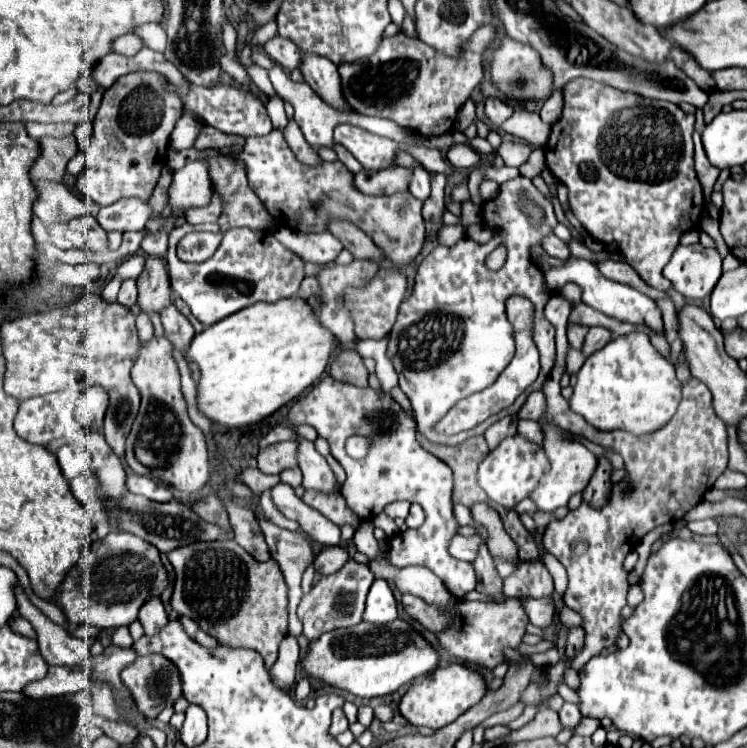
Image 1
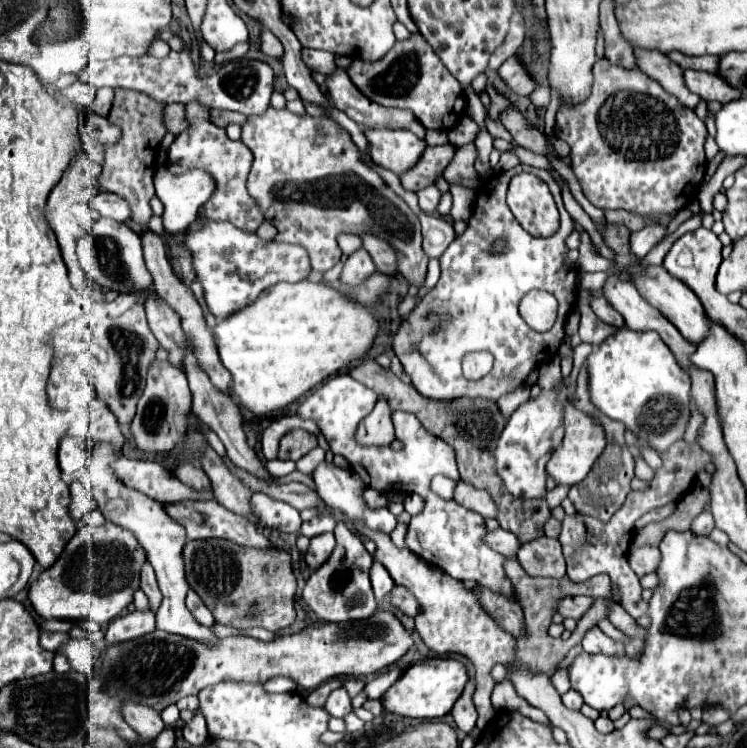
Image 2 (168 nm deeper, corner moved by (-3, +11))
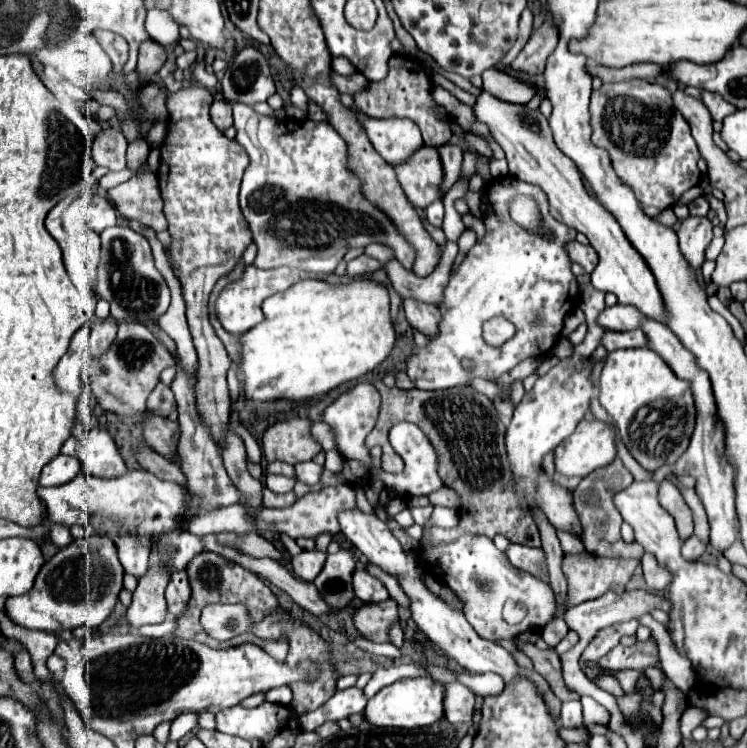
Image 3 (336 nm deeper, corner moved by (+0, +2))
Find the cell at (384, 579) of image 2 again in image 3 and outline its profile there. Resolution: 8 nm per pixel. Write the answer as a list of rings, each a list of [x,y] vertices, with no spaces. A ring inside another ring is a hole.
[[[356,568],[356,574],[352,574],[352,586],[356,590],[356,596],[368,604],[368,602],[382,602],[388,598],[388,590],[386,586],[376,580],[374,576],[370,576],[364,568]]]

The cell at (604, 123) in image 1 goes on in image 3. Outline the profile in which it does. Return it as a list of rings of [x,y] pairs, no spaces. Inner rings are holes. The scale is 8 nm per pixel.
[[[648,80],[602,84],[592,92],[592,142],[608,150],[616,174],[634,188],[644,206],[670,208],[702,178],[696,162],[700,152],[686,118],[674,108],[672,92]]]

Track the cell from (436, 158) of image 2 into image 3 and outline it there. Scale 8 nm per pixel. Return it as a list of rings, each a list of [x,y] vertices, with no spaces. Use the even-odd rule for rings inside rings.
[[[446,144],[446,146],[440,146],[438,152],[440,152],[440,158],[442,158],[442,166],[444,166],[442,192],[448,192],[452,188],[452,184],[460,178],[464,150],[460,146],[456,146],[456,144]]]

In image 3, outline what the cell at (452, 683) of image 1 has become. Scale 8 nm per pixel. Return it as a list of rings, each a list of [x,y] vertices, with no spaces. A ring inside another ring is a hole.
[[[432,678],[398,680],[384,686],[376,696],[372,696],[364,708],[364,718],[372,726],[382,728],[420,728],[438,722],[444,716],[444,686]]]

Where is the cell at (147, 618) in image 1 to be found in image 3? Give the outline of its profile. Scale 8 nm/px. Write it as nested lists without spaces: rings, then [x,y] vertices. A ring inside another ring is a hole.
[[[118,536],[114,538],[116,552],[120,558],[120,564],[128,574],[142,576],[148,570],[148,550],[140,546],[140,538],[136,536]]]

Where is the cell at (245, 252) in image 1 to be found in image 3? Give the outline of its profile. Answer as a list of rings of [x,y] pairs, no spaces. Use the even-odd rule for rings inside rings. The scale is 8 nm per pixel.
[[[250,264],[246,268],[246,274],[230,284],[228,288],[222,290],[222,294],[218,296],[218,302],[216,302],[216,312],[218,312],[218,320],[220,324],[230,332],[230,334],[236,334],[236,336],[242,336],[246,334],[250,328],[254,328],[256,324],[260,324],[264,320],[264,312],[262,312],[262,302],[276,294],[276,292],[284,292],[288,290],[292,284],[296,282],[296,276],[292,274],[290,268],[282,266],[282,268],[272,268],[272,270],[260,270],[256,268],[254,264]]]

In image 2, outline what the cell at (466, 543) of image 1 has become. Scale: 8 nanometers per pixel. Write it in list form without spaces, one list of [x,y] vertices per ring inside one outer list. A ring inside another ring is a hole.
[[[495,529],[495,531],[489,531],[489,533],[485,533],[485,541],[487,541],[487,545],[491,545],[491,549],[495,549],[497,553],[501,553],[501,555],[515,555],[517,553],[517,549],[519,549],[519,539],[513,535],[513,533],[509,533],[509,531],[505,531],[505,529]]]

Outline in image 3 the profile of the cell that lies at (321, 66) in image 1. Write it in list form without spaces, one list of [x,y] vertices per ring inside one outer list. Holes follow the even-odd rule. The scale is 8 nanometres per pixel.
[[[364,114],[358,116],[362,118],[362,126],[376,152],[392,166],[406,162],[416,150],[420,150],[420,146],[424,146],[420,130],[412,120],[374,120]]]

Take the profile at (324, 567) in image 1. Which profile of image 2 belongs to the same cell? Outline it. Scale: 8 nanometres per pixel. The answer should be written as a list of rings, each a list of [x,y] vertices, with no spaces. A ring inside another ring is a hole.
[[[323,533],[323,535],[317,535],[311,539],[311,545],[309,545],[309,551],[305,555],[305,561],[311,569],[319,569],[327,557],[333,553],[335,549],[335,535],[333,533]]]

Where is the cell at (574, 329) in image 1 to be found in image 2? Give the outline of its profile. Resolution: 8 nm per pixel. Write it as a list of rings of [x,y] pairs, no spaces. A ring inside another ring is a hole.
[[[585,297],[579,299],[579,309],[581,309],[581,323],[579,323],[579,337],[583,343],[589,343],[593,347],[601,345],[609,335],[613,335],[617,329],[599,321],[595,313],[589,307],[589,301]]]

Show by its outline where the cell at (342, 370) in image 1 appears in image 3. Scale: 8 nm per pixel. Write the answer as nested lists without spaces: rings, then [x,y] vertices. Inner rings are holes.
[[[380,380],[374,382],[374,386],[382,396],[382,408],[376,428],[366,436],[366,446],[382,446],[382,470],[392,474],[404,470],[402,458],[388,442],[388,432],[396,422],[412,422],[420,426],[436,450],[438,474],[444,486],[460,494],[460,524],[452,530],[432,528],[422,534],[422,542],[438,546],[444,542],[454,542],[460,538],[460,534],[482,534],[488,538],[502,534],[514,544],[534,548],[540,546],[540,534],[532,514],[528,514],[528,504],[516,494],[516,490],[512,490],[512,470],[508,470],[508,452],[502,436],[506,426],[502,426],[498,412],[484,394],[470,390],[468,386],[456,386],[452,390],[390,390]]]

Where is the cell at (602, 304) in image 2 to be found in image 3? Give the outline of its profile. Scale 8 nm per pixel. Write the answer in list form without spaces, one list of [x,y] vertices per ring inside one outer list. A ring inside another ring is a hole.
[[[616,304],[612,308],[606,308],[600,316],[598,316],[598,324],[602,324],[608,330],[616,330],[616,332],[628,332],[628,330],[636,330],[640,328],[640,322],[644,322],[646,316],[640,314],[640,310],[636,310],[634,306],[624,306],[624,304]]]

